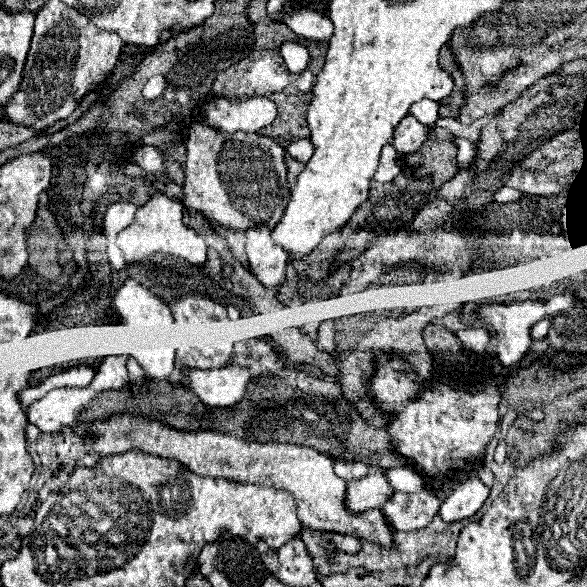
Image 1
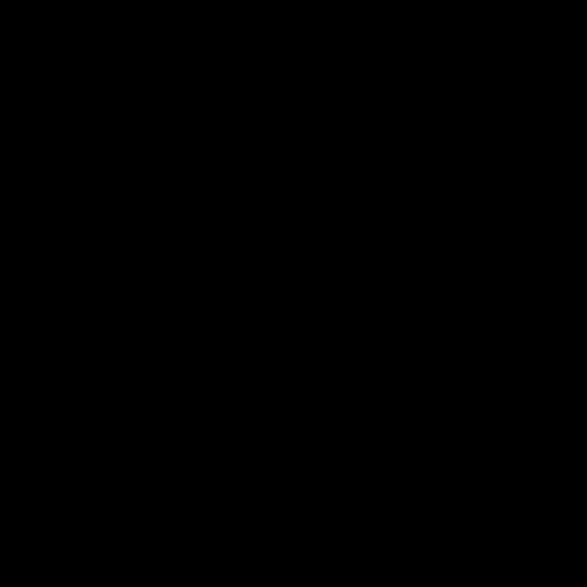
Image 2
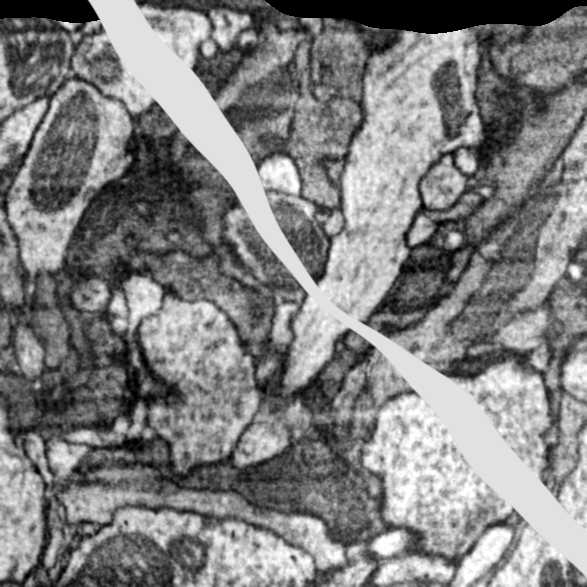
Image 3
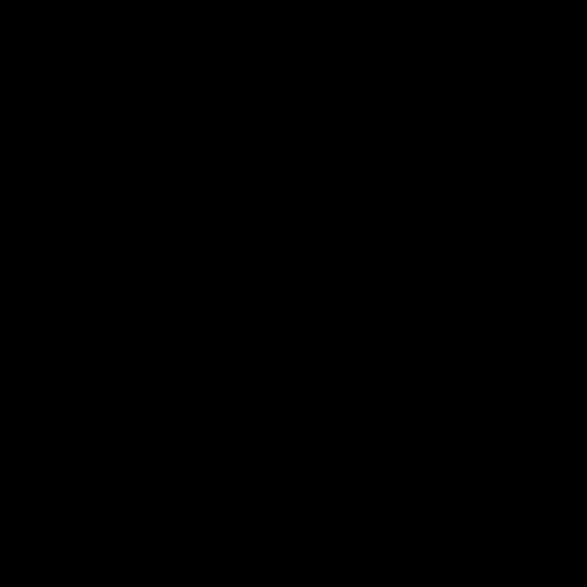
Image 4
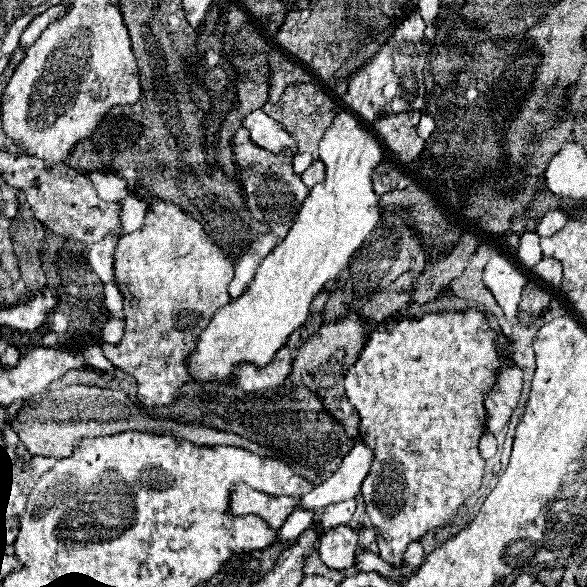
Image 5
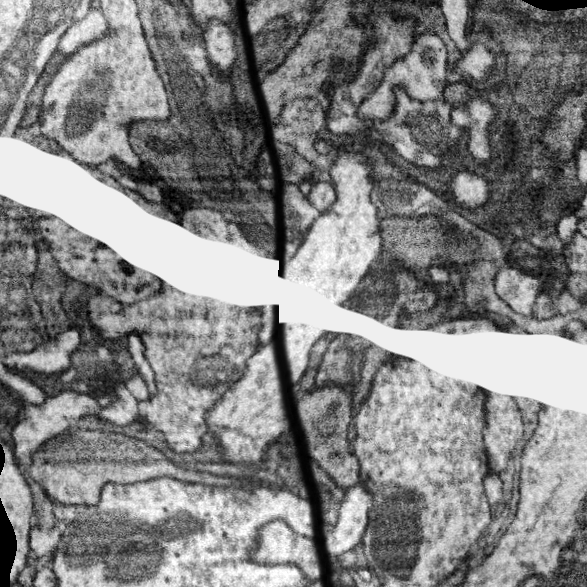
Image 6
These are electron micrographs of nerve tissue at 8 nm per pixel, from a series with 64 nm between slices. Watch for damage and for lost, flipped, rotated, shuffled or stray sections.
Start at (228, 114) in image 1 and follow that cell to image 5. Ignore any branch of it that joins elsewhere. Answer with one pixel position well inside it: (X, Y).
(266, 132)

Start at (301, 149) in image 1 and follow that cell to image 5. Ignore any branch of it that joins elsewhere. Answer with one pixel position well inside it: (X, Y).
(315, 174)

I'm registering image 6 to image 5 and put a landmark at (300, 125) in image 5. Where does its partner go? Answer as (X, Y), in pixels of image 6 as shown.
(304, 143)

